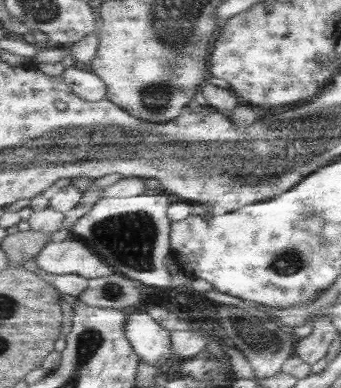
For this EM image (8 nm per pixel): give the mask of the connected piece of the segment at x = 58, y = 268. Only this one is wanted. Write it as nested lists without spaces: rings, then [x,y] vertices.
[[[66,240],[52,241],[36,258],[38,267],[51,275],[82,275],[89,279],[102,278],[116,273],[114,267],[90,246]]]

